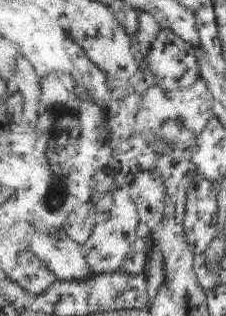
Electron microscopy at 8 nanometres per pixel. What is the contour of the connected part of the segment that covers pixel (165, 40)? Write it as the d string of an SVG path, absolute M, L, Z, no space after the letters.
M162 31L149 45L147 66L155 86L166 90L189 87L200 77L193 45L171 31Z

